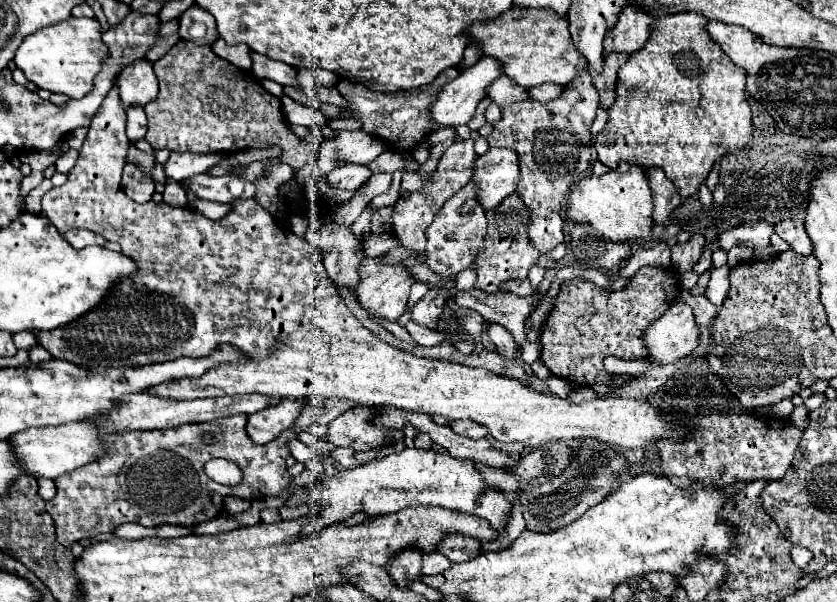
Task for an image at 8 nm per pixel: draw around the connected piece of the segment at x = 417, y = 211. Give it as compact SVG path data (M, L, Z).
M463 140L463 142L455 142L451 146L447 146L439 158L439 166L433 172L431 180L417 192L413 192L409 198L399 198L397 204L393 206L393 234L399 238L399 242L403 244L403 248L415 252L415 254L423 254L423 248L427 244L425 240L425 230L431 224L431 220L435 218L435 214L439 212L439 208L455 194L459 192L473 176L473 162L475 162L475 152L473 152L473 140Z

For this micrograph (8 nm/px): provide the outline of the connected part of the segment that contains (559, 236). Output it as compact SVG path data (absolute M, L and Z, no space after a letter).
M581 68L579 76L575 80L571 80L571 84L565 86L565 90L561 92L561 96L555 98L555 100L551 100L551 102L547 102L547 104L533 102L531 104L529 100L523 100L523 102L511 104L507 108L501 108L503 116L501 116L499 122L495 122L493 132L487 136L489 146L511 148L519 156L521 180L517 184L515 194L519 194L521 200L523 200L523 204L529 208L531 222L527 226L527 234L529 234L531 246L535 250L539 250L541 254L551 252L557 244L563 242L563 218L561 218L559 210L561 210L561 204L567 198L569 190L571 190L571 184L575 184L587 172L589 158L591 158L591 144L593 144L589 128L591 128L591 122L595 118L597 106L599 106L599 94L593 88L591 74L589 74L587 68Z

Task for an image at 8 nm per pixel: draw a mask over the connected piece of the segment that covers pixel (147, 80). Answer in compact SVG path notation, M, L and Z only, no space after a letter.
M137 60L135 64L123 68L117 78L117 88L123 108L149 104L159 92L153 64L147 60Z

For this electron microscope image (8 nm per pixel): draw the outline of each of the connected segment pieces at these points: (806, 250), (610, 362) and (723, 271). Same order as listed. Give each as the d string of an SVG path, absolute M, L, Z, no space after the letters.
M801 218L783 220L783 222L775 224L775 232L777 232L785 242L789 242L789 246L791 246L797 254L803 254L803 256L813 254L813 244L811 244L811 238L807 238L807 230L805 230Z
M607 356L605 358L605 372L609 376L623 376L623 374L631 374L631 376L637 376L641 374L651 362L647 358L641 358L637 362L625 362L625 360L619 360L617 356Z
M721 266L721 268L711 268L711 278L709 278L709 284L705 288L705 298L715 304L715 306L721 306L725 296L727 296L727 290L729 290L729 266Z

